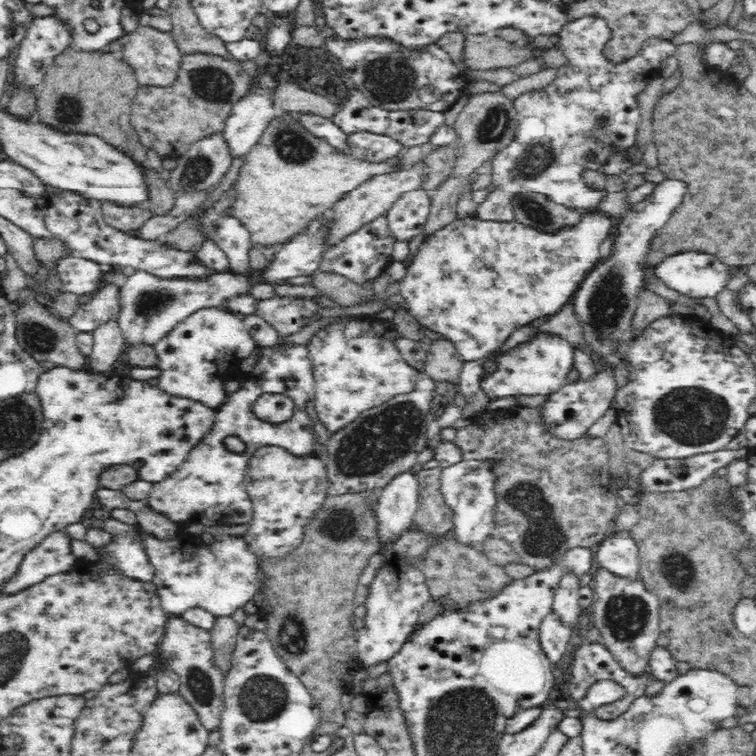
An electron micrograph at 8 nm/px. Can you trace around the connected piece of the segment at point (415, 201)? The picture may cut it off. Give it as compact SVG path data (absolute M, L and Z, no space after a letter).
M424 188L399 195L399 199L385 214L386 225L394 239L408 241L425 230L425 224L431 213L431 191Z

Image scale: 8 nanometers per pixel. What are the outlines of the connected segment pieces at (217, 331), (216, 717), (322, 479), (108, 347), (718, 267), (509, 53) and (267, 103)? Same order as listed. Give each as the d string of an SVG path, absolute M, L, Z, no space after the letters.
M224 308L199 310L188 317L186 322L176 326L176 330L156 346L155 352L160 357L160 369L163 372L158 387L167 394L202 402L205 406L216 410L228 397L228 393L223 389L222 376L226 374L229 366L246 359L256 346L244 320L240 320L240 316L234 316L234 312L224 312Z
M171 617L160 640L160 652L169 667L179 676L179 693L195 708L203 725L210 731L219 726L224 710L225 671L216 660L211 641L211 632L198 628L182 617Z
M277 446L259 448L245 471L244 488L253 502L254 518L245 534L250 548L263 559L280 556L300 544L305 526L314 518L329 489L327 469L318 456L296 458Z
M108 318L101 326L91 333L94 337L92 354L88 357L88 367L96 371L110 370L117 364L121 355L126 353L126 342L118 325L118 320Z
M683 252L676 256L665 258L655 266L655 274L662 279L666 286L677 290L680 294L700 300L704 298L716 298L723 290L726 290L738 271L736 267L724 264L718 257L695 252Z
M496 33L465 35L464 58L466 68L494 70L509 68L526 62L534 56L532 48L518 48L510 41L502 40Z
M272 77L261 80L261 89L242 97L231 109L221 134L230 158L245 158L260 141L264 129L276 114L267 87L272 87Z

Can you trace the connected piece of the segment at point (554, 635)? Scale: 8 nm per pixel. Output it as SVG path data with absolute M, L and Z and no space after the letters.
M548 614L540 623L539 643L552 668L564 658L564 655L569 656L568 642L571 634L572 629L562 625L555 614Z

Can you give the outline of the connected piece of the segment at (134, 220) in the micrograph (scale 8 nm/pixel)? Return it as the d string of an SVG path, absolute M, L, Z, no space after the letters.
M103 202L101 207L108 226L123 233L138 230L152 216L148 209L140 209L135 206L123 207L110 202Z

